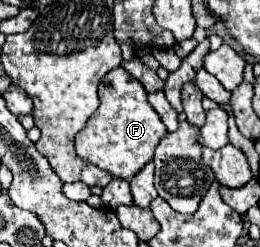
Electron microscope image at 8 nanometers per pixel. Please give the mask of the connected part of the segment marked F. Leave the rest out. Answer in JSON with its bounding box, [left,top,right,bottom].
[76,66,166,180]

